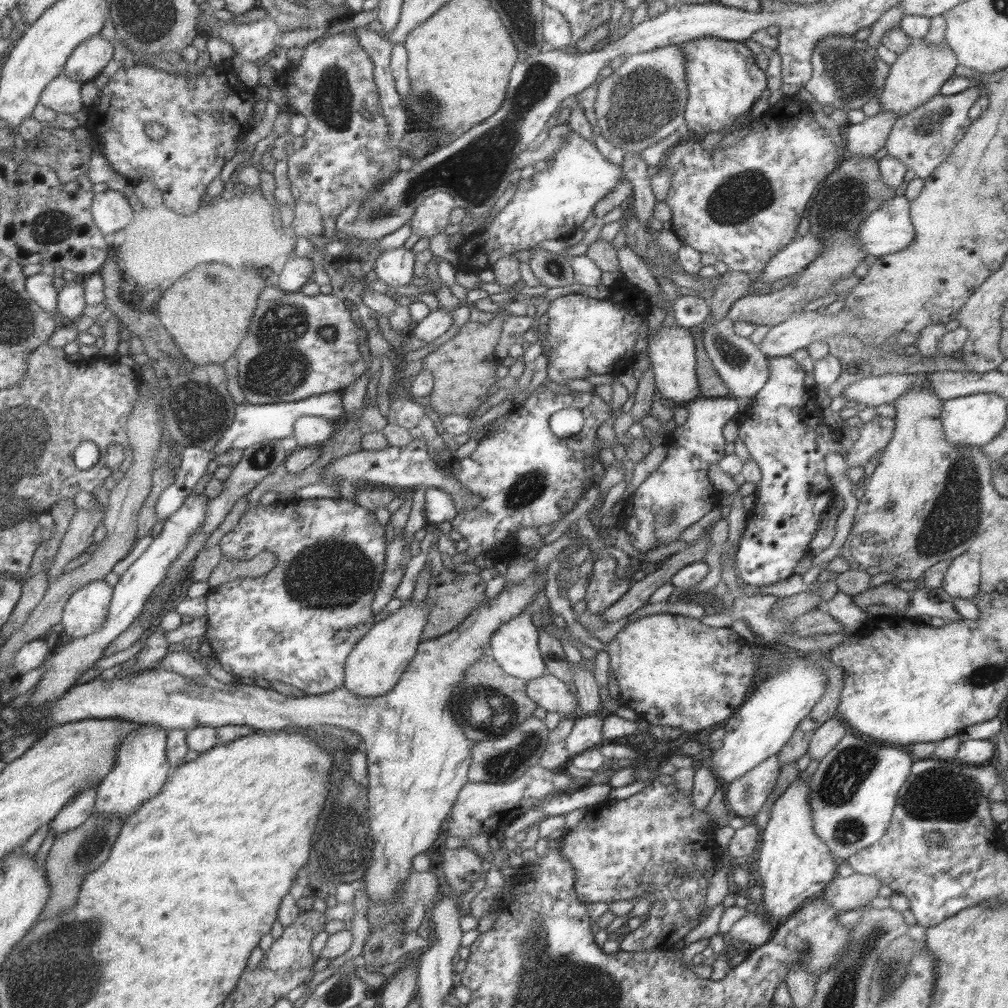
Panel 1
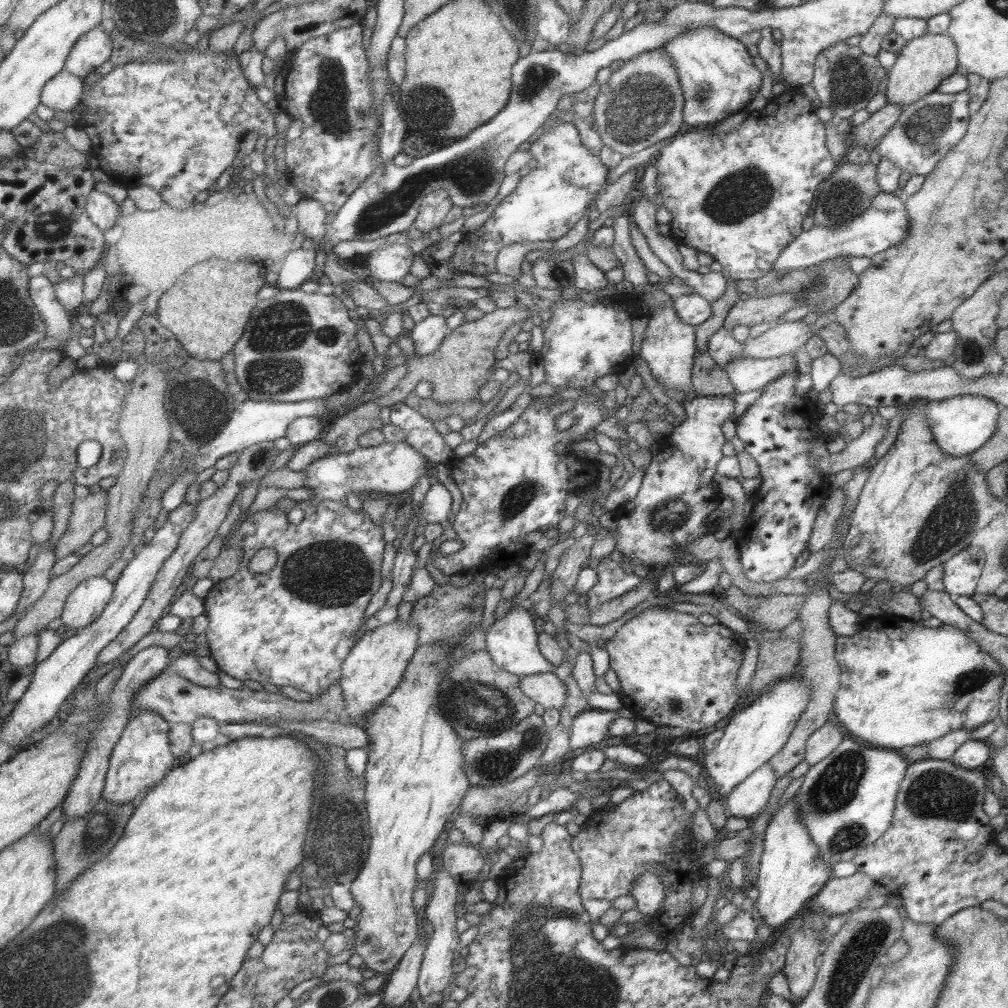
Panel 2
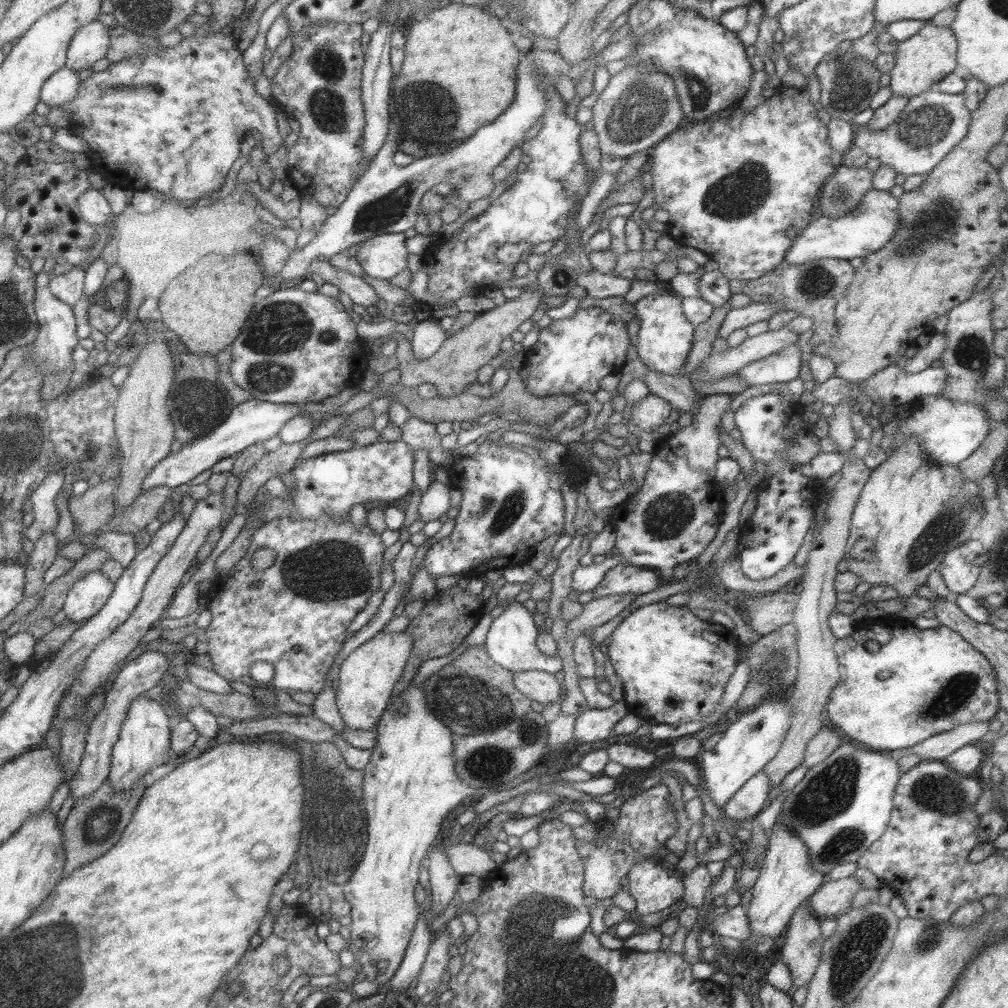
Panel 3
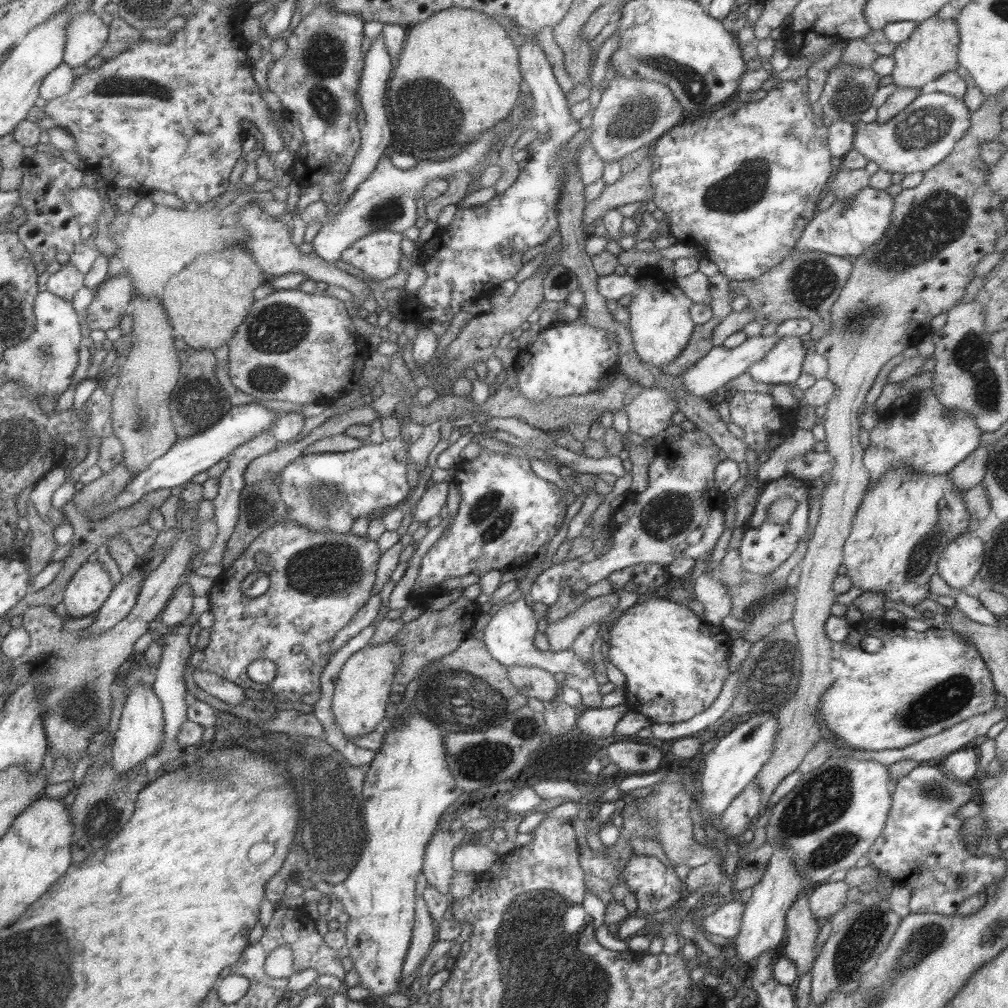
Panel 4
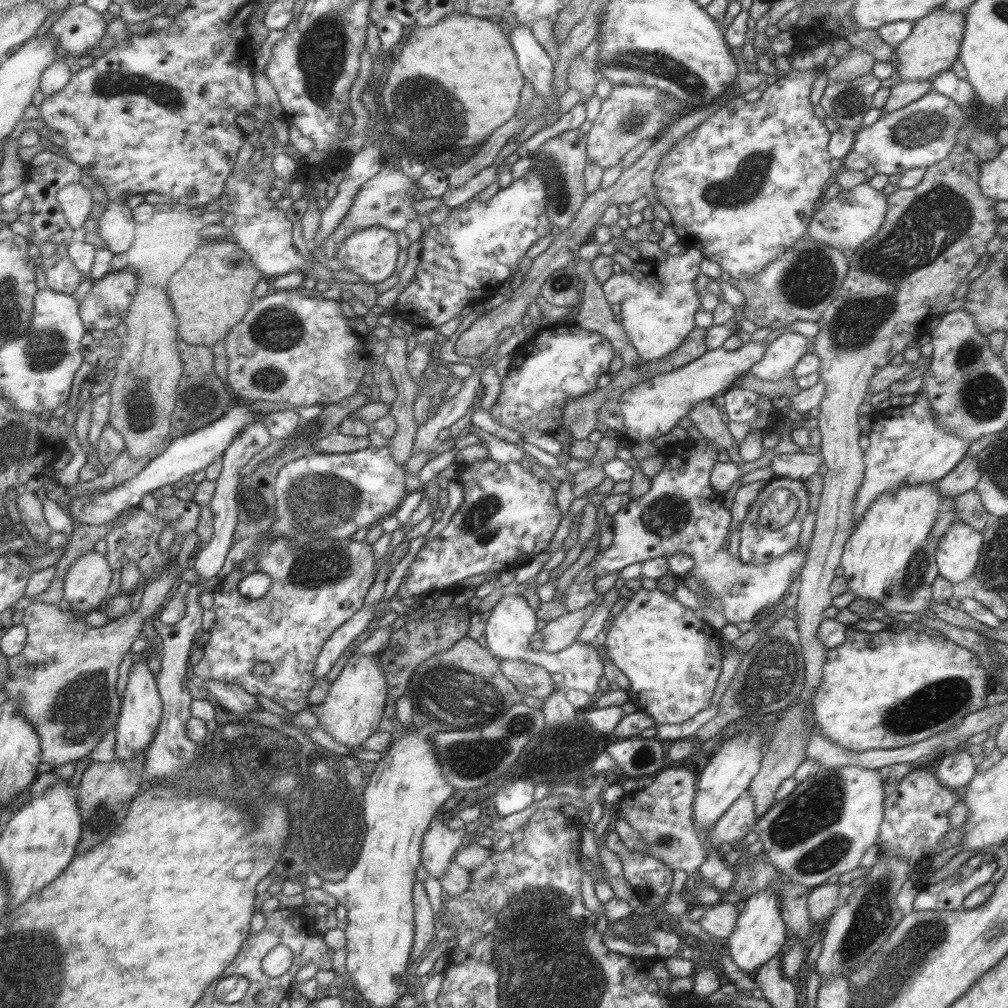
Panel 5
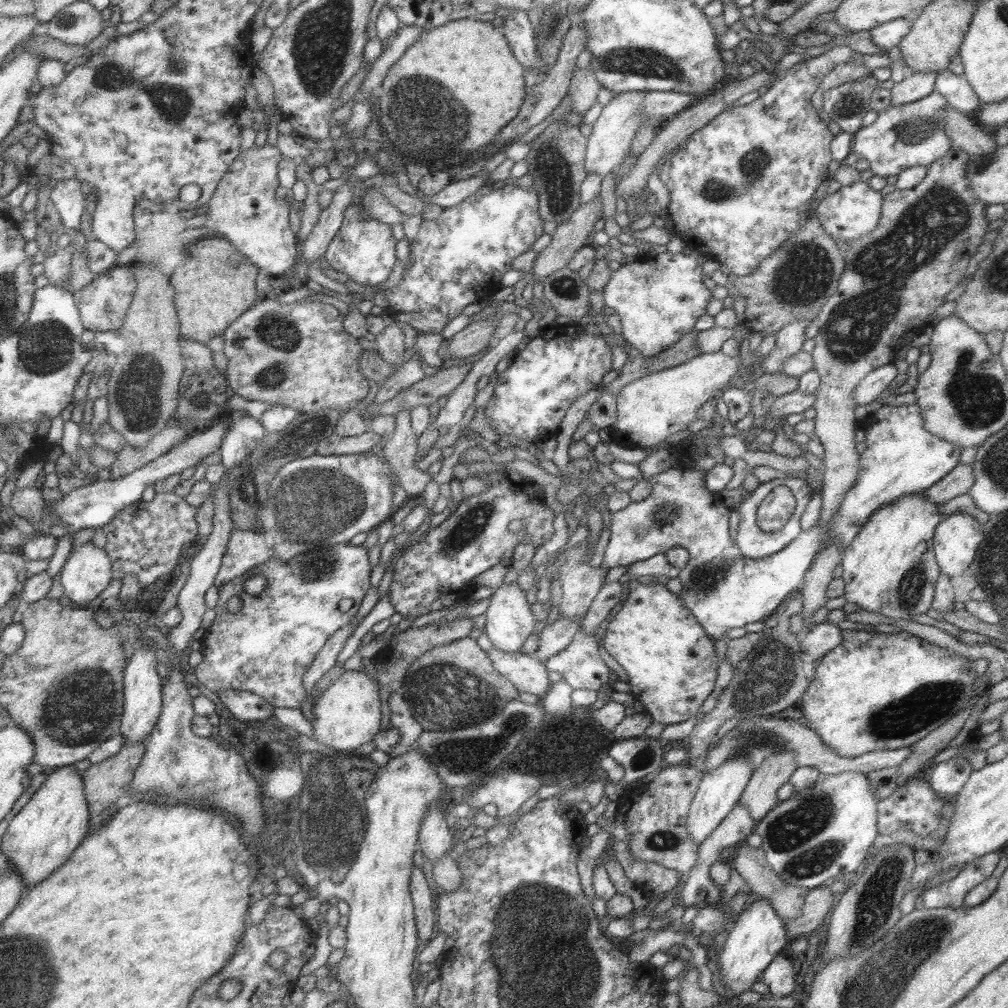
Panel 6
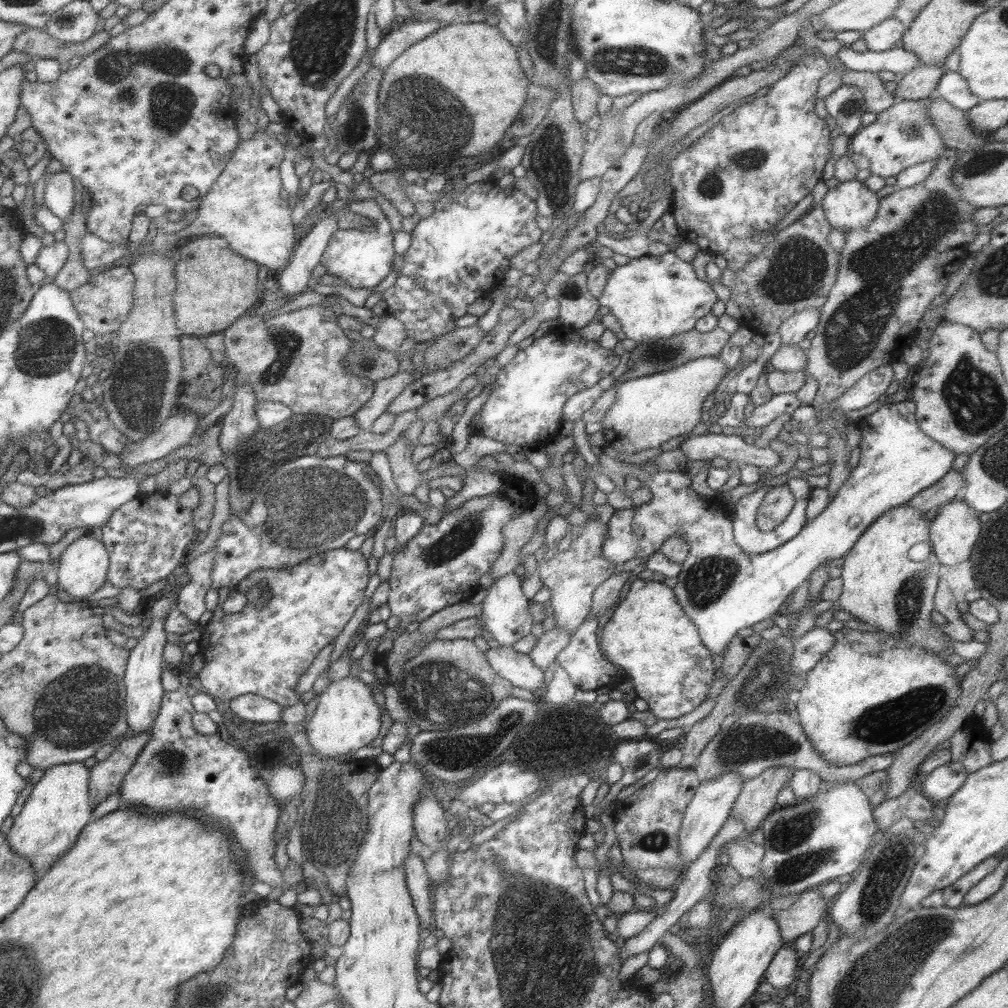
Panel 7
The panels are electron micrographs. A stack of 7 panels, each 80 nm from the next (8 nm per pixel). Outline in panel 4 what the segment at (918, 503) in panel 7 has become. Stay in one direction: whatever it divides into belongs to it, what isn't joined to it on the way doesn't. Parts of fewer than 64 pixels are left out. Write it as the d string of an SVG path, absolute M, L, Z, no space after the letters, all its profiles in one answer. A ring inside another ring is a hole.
M979 445L948 472L949 478L952 480L955 488L958 488L960 491L966 491L982 482L987 457L991 449L992 445Z

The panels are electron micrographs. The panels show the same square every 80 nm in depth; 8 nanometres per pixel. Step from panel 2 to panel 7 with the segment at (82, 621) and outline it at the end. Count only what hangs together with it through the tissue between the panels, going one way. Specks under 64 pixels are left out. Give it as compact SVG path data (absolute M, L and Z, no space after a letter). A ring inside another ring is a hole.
M88 534L73 540L58 558L57 587L73 598L86 599L105 584L108 553Z

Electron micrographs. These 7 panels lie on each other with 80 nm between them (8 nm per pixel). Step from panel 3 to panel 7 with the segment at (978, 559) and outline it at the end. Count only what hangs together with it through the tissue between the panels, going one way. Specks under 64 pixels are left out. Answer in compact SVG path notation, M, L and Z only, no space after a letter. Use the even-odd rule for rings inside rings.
M958 496L947 504L943 504L939 513L929 521L930 549L939 565L955 567L971 555L971 549L975 545L975 540L979 538L981 528L978 514L961 499L961 496Z

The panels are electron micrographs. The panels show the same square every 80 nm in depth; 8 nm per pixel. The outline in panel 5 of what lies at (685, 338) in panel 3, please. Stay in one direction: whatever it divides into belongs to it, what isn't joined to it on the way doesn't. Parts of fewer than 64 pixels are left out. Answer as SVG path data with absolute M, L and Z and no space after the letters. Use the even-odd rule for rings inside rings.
M687 249L679 256L673 256L668 251L665 261L659 265L657 261L651 259L643 259L642 261L635 261L635 267L629 271L622 270L620 273L612 273L609 278L602 282L602 291L606 301L611 305L619 303L621 306L621 324L623 330L629 338L629 342L633 345L635 352L639 355L642 362L650 362L651 360L658 360L663 358L680 345L687 337L687 334L695 327L694 326L694 312L700 307L696 290L694 289L694 278L699 273L699 262L704 256L700 250Z

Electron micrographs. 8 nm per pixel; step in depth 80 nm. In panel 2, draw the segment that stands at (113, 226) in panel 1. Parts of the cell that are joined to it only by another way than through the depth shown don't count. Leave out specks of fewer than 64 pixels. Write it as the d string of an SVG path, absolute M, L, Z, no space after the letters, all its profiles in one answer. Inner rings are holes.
M94 189L91 190L87 203L85 203L86 213L90 221L102 233L111 228L113 224L118 223L118 219L121 217L119 206L111 196Z

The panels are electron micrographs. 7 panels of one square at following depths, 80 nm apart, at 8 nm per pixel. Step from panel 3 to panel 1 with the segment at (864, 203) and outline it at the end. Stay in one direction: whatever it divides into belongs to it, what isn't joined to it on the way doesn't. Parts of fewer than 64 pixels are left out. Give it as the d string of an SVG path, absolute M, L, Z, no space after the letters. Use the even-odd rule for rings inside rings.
M894 195L867 215L860 224L856 239L866 255L879 257L905 250L914 236L909 201L904 196ZM797 236L767 260L755 279L764 284L772 284L776 280L783 281L788 276L797 275L821 249L822 242L816 236Z

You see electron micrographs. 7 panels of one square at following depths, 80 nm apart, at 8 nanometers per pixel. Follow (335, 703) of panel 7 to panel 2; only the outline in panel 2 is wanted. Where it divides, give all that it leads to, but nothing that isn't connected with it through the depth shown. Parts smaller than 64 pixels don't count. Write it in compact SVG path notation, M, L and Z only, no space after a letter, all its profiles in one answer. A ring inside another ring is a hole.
M399 619L377 626L363 633L349 649L341 665L338 685L342 688L345 708L351 718L351 724L362 726L364 716L401 682L411 655L417 646L419 627L411 620L404 623Z

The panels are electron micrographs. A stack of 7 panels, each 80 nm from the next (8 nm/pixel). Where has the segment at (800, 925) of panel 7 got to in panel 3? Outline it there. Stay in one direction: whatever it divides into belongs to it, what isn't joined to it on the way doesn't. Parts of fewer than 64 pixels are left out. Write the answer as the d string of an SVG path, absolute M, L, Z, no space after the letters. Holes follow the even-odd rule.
M853 875L836 880L827 878L808 898L807 904L814 916L834 918L850 909L853 894L862 888L862 882Z

